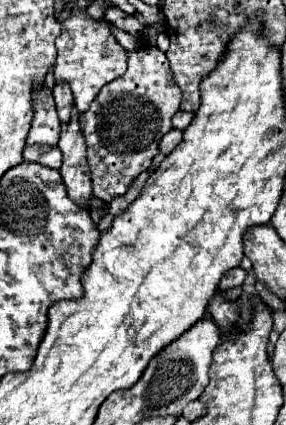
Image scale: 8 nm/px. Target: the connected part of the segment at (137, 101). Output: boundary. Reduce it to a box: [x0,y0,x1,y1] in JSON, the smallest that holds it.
[79,46,181,202]

